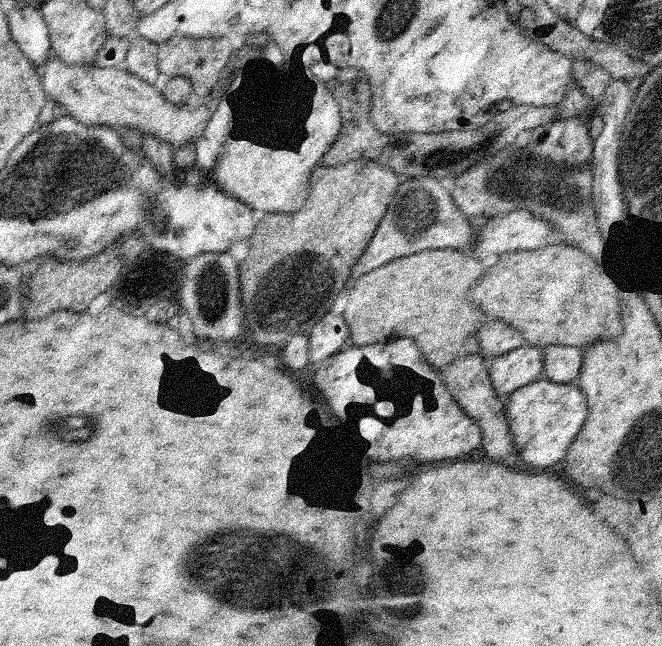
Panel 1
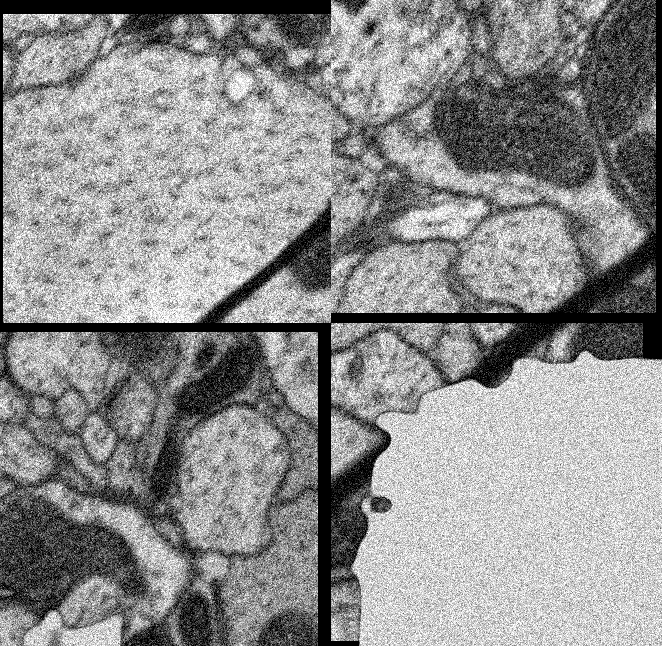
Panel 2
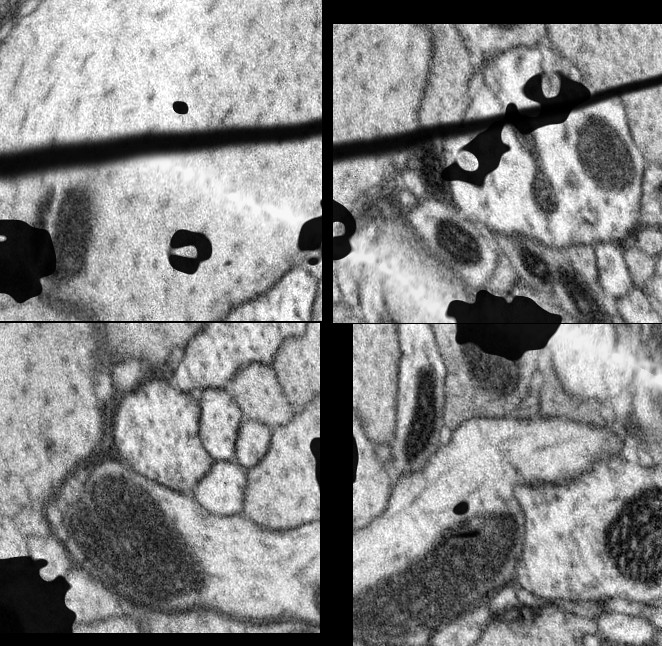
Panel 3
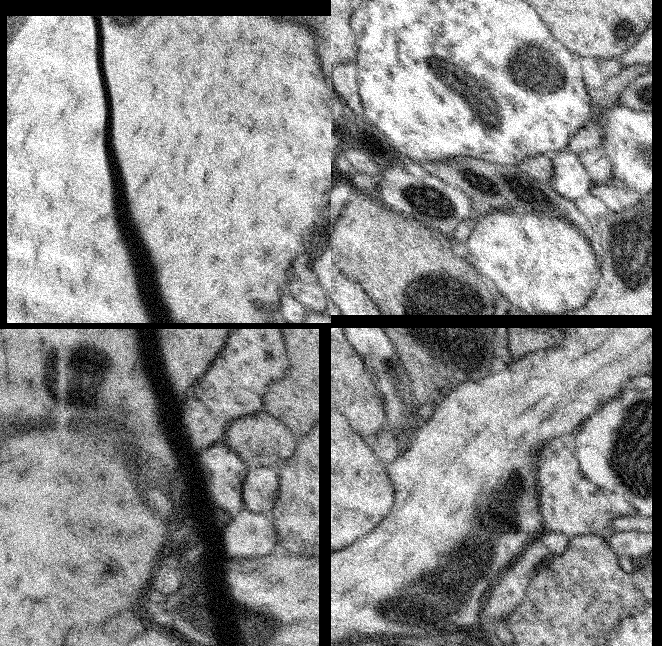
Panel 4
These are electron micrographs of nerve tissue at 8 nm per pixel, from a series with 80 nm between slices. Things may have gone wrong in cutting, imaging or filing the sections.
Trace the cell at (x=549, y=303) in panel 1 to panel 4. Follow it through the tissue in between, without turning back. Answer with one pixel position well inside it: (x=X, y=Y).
(x=338, y=493)

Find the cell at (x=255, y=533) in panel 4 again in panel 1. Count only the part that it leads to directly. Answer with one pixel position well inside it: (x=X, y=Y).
(x=562, y=362)

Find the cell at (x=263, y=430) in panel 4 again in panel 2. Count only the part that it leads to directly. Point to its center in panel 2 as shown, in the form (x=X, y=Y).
(x=459, y=355)

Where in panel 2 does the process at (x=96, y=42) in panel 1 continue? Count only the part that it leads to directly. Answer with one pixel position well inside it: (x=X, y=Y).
(x=3, y=400)

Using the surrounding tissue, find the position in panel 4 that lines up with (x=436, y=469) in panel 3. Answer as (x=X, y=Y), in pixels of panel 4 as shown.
(x=427, y=451)

